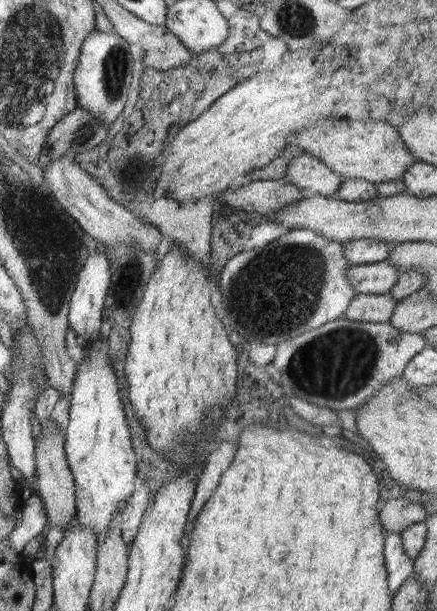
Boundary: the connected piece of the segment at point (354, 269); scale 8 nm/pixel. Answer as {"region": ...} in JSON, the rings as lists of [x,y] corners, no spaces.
{"region":[[[384,260],[366,265],[351,265],[346,271],[346,278],[354,286],[356,294],[382,295],[390,294],[400,274],[398,266]]]}

